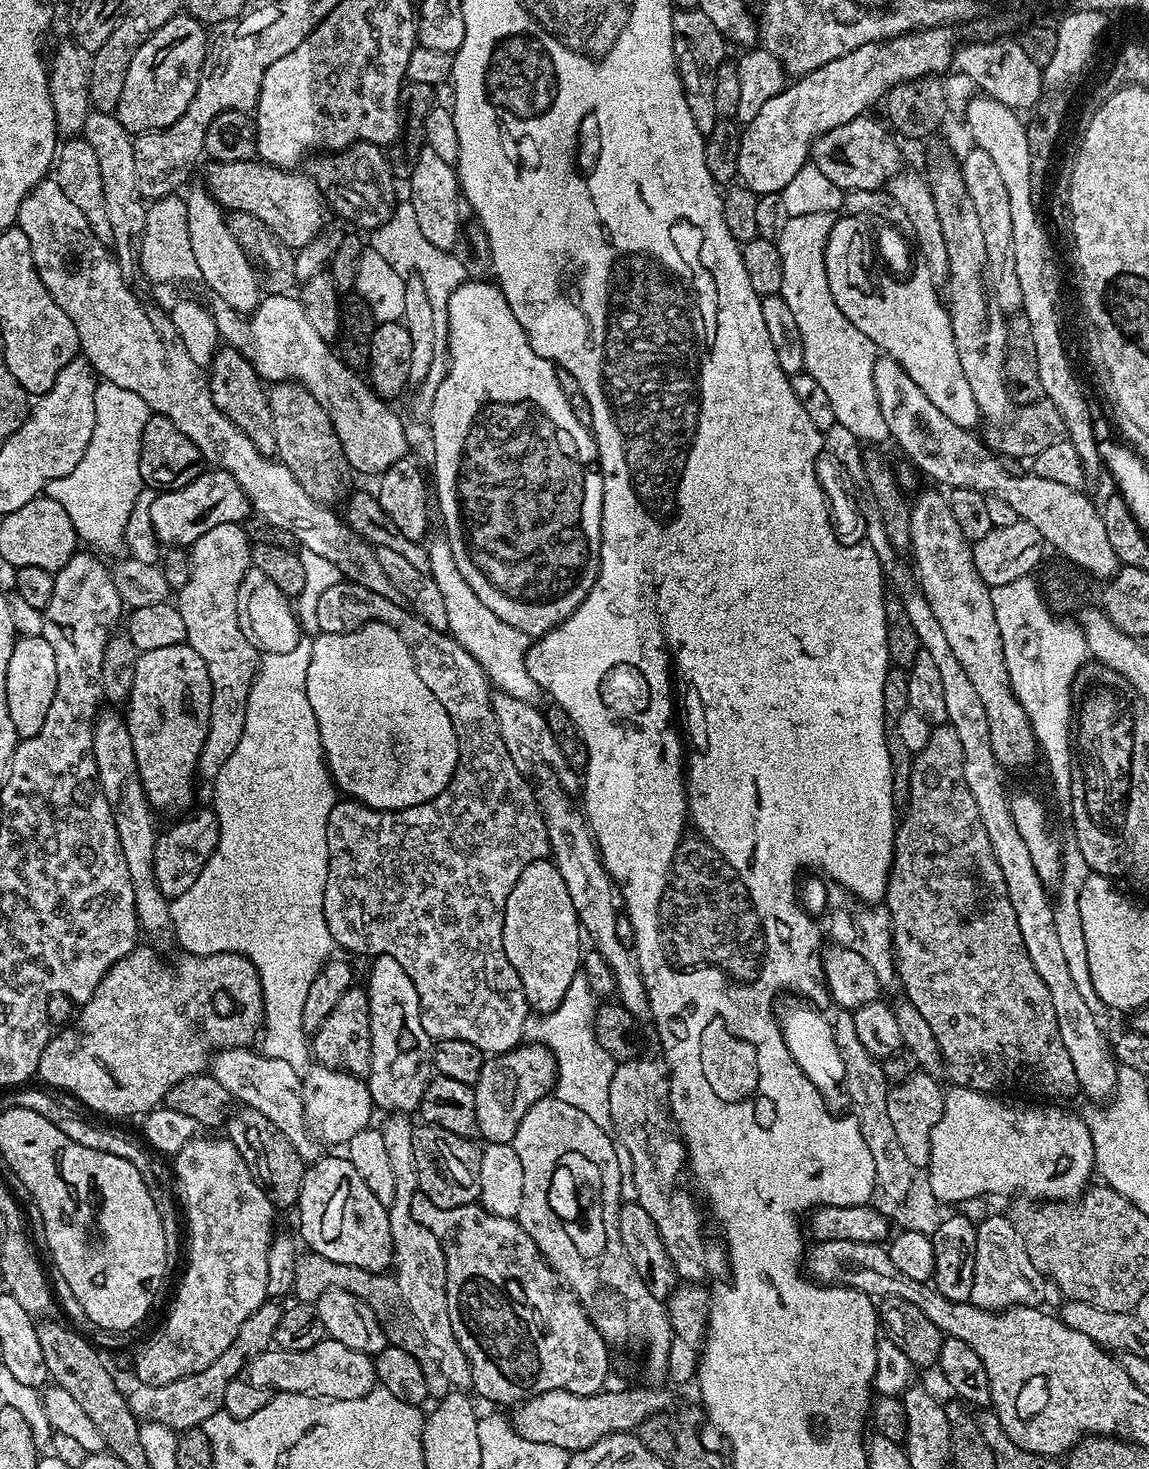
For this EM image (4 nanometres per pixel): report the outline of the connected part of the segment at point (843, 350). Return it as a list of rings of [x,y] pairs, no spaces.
[[[830,213],[803,214],[798,217],[788,217],[786,226],[782,230],[778,241],[780,253],[782,254],[782,290],[779,296],[786,302],[786,306],[790,306],[790,310],[794,314],[794,322],[798,325],[798,334],[802,334],[804,367],[822,385],[824,392],[830,397],[830,406],[834,406],[834,418],[837,424],[846,426],[846,430],[850,430],[850,434],[854,434],[865,445],[880,446],[883,445],[883,440],[887,441],[889,439],[889,435],[886,417],[882,415],[882,406],[878,406],[878,390],[874,390],[874,362],[878,355],[878,349],[874,342],[870,342],[870,338],[866,338],[866,334],[862,334],[862,330],[858,330],[858,326],[854,326],[854,322],[850,322],[850,318],[846,318],[846,314],[842,314],[842,310],[838,310],[838,302],[834,302],[834,294],[830,294],[830,282],[826,282],[826,242],[830,238],[833,219],[834,216]]]

